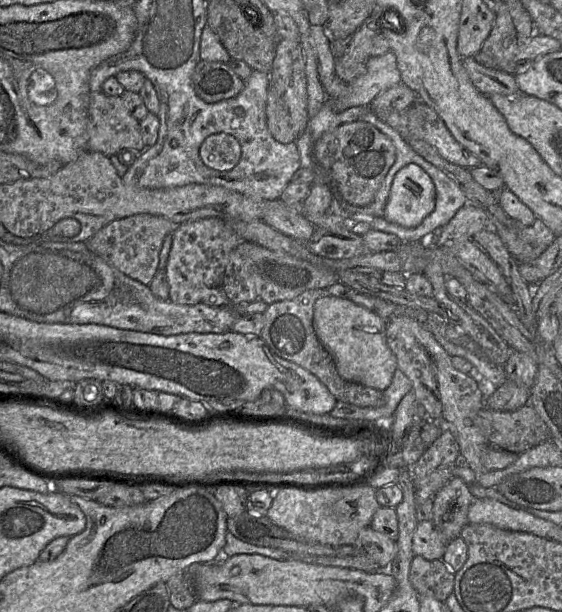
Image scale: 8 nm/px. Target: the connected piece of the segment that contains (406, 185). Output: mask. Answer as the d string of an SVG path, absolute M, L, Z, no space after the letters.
M410 163L394 176L383 217L406 228L414 228L434 210L436 191L427 172Z

